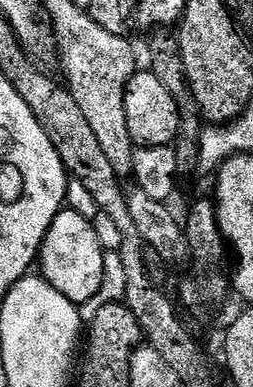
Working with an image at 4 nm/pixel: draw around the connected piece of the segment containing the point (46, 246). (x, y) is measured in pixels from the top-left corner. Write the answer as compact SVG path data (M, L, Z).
M59 211L48 229L46 239L42 242L41 278L49 281L60 293L64 293L68 301L81 305L92 301L100 291L101 283L105 280L107 262L107 252L102 250L100 237L96 237L93 222L89 218L85 219L78 211Z

